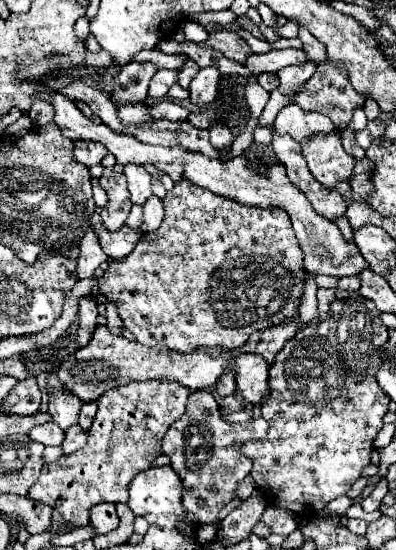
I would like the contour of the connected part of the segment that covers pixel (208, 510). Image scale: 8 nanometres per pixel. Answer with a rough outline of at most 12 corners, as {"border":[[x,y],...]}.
{"border":[[193,391],[163,441],[187,517],[215,523],[249,473],[239,445],[263,417],[227,423]]}

